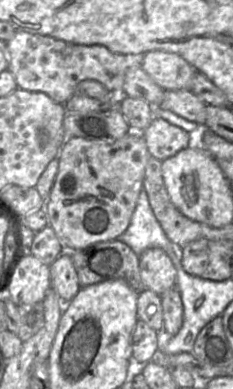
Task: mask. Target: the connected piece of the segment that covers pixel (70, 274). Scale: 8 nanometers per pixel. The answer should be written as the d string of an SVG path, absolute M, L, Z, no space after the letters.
M68 251L63 252L50 265L51 288L63 304L70 302L79 292L81 286L78 275Z

